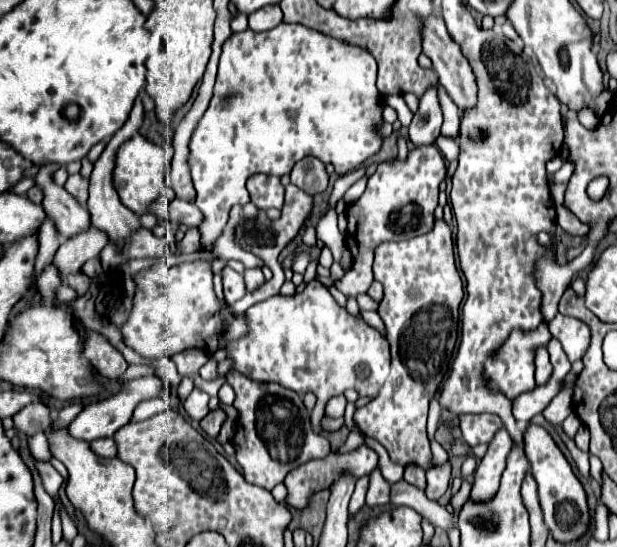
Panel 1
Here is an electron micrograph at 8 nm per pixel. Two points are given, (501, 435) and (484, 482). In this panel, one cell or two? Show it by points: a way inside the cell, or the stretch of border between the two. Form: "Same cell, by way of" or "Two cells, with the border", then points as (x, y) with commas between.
Same cell, by way of (494, 460)

